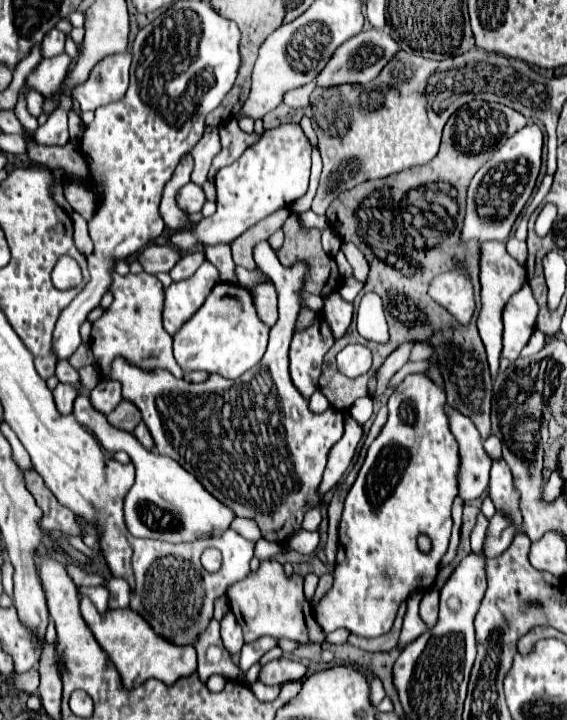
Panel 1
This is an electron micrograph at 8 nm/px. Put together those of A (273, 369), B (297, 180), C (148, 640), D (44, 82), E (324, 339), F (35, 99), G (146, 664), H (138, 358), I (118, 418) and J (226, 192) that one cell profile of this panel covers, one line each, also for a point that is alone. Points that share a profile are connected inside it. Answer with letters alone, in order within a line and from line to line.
A
B J
C G
D
E
F
H
I

